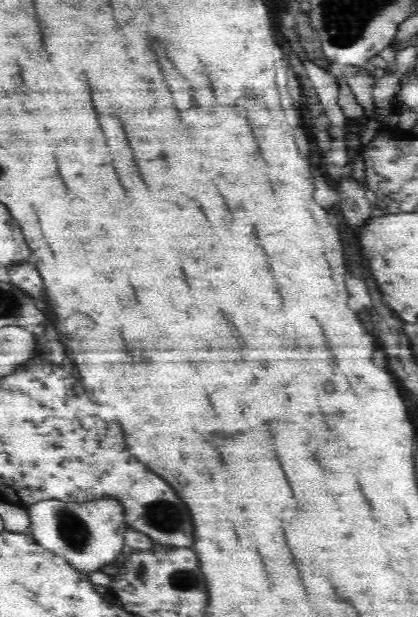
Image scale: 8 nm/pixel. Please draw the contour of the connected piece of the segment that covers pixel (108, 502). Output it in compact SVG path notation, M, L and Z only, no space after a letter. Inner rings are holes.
M116 496L93 497L80 500L64 500L60 498L44 498L25 507L28 519L28 533L36 540L38 545L48 551L63 557L74 569L89 573L101 569L118 557L121 551L125 551L123 533L126 527L125 513L122 502Z

